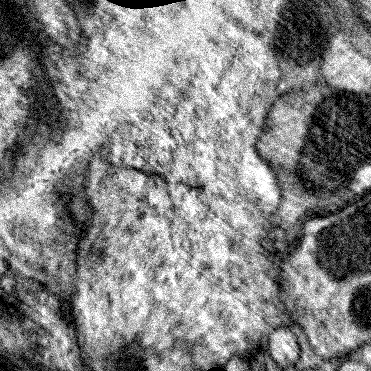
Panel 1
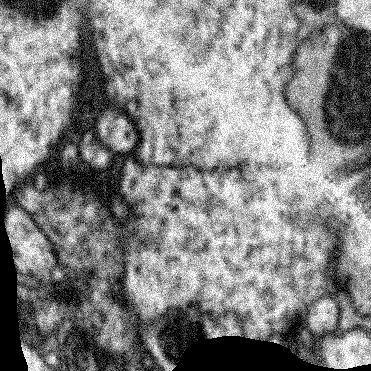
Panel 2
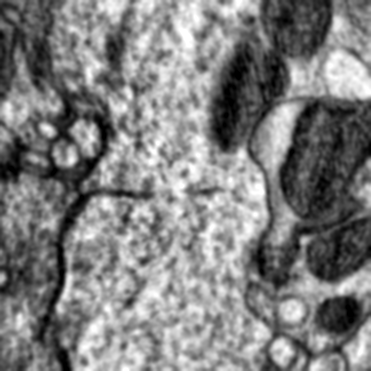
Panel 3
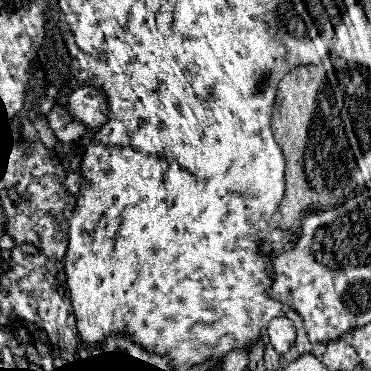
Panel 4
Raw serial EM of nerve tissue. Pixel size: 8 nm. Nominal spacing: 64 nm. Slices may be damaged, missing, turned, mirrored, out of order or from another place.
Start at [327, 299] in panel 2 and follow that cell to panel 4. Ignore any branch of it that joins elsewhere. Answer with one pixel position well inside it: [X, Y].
[282, 332]

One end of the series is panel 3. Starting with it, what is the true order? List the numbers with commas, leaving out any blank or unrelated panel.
3, 4, 1, 2

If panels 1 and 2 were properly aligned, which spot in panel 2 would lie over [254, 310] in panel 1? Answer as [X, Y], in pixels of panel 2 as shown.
[298, 287]

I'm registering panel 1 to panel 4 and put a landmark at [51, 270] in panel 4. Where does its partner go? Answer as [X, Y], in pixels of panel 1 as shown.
[55, 302]

